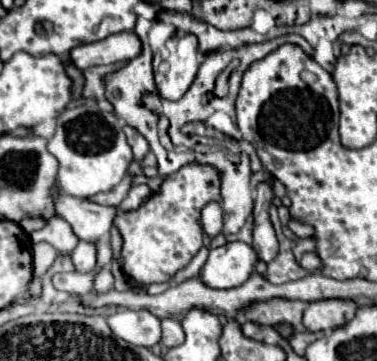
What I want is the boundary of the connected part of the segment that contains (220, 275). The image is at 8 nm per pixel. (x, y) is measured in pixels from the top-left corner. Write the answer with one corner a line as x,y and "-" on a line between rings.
235,241
219,249
211,249
211,255
201,271
201,281
213,289
233,289
243,285
255,271
259,257
251,245

